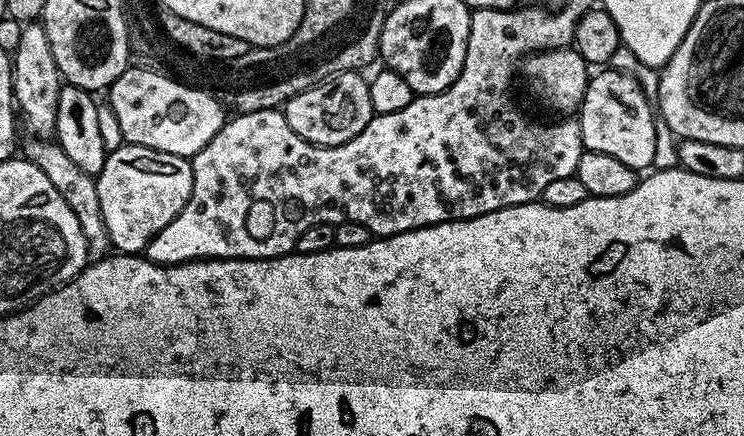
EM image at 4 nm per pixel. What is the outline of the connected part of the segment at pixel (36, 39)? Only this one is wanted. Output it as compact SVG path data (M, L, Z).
M25 23L22 27L22 38L18 42L18 50L12 61L12 91L15 107L22 113L23 123L25 120L29 130L37 137L48 138L55 133L61 87L62 77L54 62L54 54L50 50L50 42L46 38L43 23Z

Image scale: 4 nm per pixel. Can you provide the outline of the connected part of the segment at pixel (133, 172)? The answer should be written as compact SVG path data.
M126 143L109 152L102 170L95 178L98 206L102 206L102 222L106 222L108 242L120 254L143 253L154 234L178 218L194 186L189 157Z

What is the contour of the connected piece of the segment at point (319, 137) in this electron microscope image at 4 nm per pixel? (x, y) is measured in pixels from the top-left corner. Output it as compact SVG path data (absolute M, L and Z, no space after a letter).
M340 70L329 80L321 79L305 92L299 92L282 105L282 111L290 130L306 142L333 148L350 142L373 118L368 80L359 71Z

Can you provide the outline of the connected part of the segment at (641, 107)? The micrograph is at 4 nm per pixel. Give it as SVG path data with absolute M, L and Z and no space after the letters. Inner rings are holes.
M615 70L597 72L600 73L597 76L595 73L589 79L578 109L580 133L585 149L598 154L610 154L610 158L618 158L618 162L626 162L626 166L637 170L651 169L658 123L653 101L632 76Z

